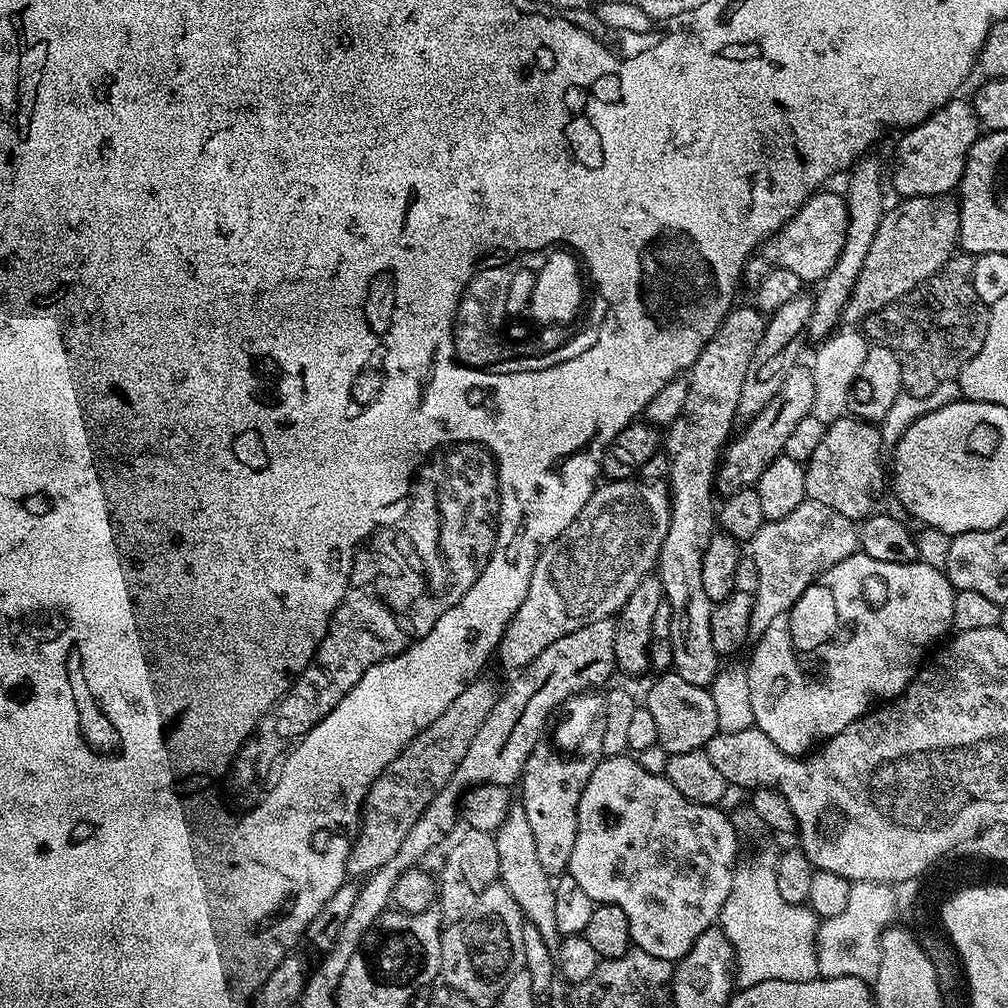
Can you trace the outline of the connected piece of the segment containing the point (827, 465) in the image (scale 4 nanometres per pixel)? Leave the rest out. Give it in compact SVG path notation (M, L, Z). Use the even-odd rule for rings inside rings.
M845 414L838 420L827 425L818 450L806 461L804 469L804 495L807 499L822 502L822 506L830 506L830 510L838 510L838 514L846 514L854 522L859 522L866 516L873 515L877 507L876 499L880 491L886 488L886 468L880 465L880 429L875 423Z

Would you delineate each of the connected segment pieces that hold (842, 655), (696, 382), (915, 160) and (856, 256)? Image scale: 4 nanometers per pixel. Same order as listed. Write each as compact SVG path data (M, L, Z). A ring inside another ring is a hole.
M857 554L838 562L833 568L823 572L800 595L798 602L794 602L794 606L788 613L774 618L774 622L770 622L768 629L759 633L757 640L760 641L757 642L752 657L746 660L748 681L750 682L750 706L754 710L755 727L760 728L762 734L766 734L766 738L770 738L770 742L774 742L774 746L778 746L778 750L782 750L788 756L800 758L811 753L821 742L836 736L842 730L846 730L846 726L850 726L850 722L859 720L877 702L891 702L896 697L901 696L909 682L916 677L922 661L929 655L928 647L939 636L945 635L944 637L947 637L949 635L950 629L953 627L956 593L956 589L953 588L952 583L949 582L948 577L941 569L923 562L909 562L907 564L878 562L878 558L870 558L863 554Z
M733 307L702 354L692 363L686 376L686 406L676 421L666 428L666 484L673 505L670 530L660 551L658 575L664 587L665 601L672 611L672 668L686 678L686 682L694 682L694 686L703 688L711 685L722 667L722 656L714 650L712 637L714 605L710 598L706 598L706 589L702 586L702 558L708 549L708 539L714 534L714 508L711 508L714 475L733 435L732 423L738 420L736 411L738 398L742 395L742 382L746 378L750 358L754 358L754 346L762 342L765 323L765 313L759 308Z
M953 98L934 114L930 114L920 124L915 124L913 128L907 129L900 140L900 149L896 156L900 161L896 164L896 188L901 193L901 197L910 196L942 196L951 193L959 185L964 177L964 167L968 161L970 150L974 142L982 135L982 125L980 119L976 117L975 107L968 104L961 98Z
M854 202L848 204L848 226L847 241L843 243L842 254L833 266L828 275L819 282L814 292L812 301L812 314L806 329L806 336L809 341L823 342L841 327L844 318L844 307L846 302L850 302L852 291L856 285L858 274L862 270L862 262L866 262L866 253L870 250L874 234L877 233L881 224L882 214L862 208Z

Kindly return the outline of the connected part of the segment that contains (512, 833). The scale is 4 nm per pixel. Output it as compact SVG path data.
M516 802L509 807L504 815L500 829L495 832L496 849L500 859L499 883L510 890L514 902L518 902L520 911L527 923L536 927L538 935L544 939L548 950L555 949L562 937L558 926L554 922L554 894L556 889L548 875L542 870L540 855L534 847L534 836L530 834L530 822L526 819L526 810L523 803Z

